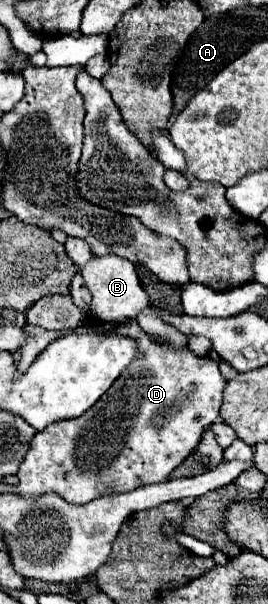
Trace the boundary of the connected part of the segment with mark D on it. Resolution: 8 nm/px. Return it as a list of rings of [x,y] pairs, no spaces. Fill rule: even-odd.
[[[135,319],[131,321],[125,321],[119,329],[125,331],[125,335],[129,337],[135,337],[139,341],[139,355],[135,355],[135,359],[123,369],[123,375],[113,383],[113,387],[107,391],[107,395],[103,395],[103,399],[99,399],[99,403],[95,403],[95,407],[91,407],[91,411],[83,413],[79,419],[69,419],[69,421],[59,421],[59,423],[53,423],[49,425],[45,431],[39,431],[31,443],[29,443],[29,451],[25,453],[21,465],[19,465],[19,471],[17,471],[17,477],[19,477],[19,485],[17,485],[17,493],[19,495],[25,495],[25,497],[31,497],[31,495],[41,495],[41,493],[47,493],[47,491],[55,491],[59,493],[65,501],[69,503],[77,503],[77,505],[83,505],[87,501],[93,501],[101,495],[113,495],[113,493],[125,493],[125,491],[133,491],[141,485],[149,485],[149,483],[159,483],[159,481],[165,481],[169,477],[169,473],[183,463],[183,459],[197,447],[203,431],[215,423],[215,419],[219,417],[219,407],[221,407],[221,399],[223,399],[223,389],[225,389],[225,383],[227,379],[223,379],[221,371],[219,371],[219,363],[209,357],[209,355],[197,355],[193,353],[187,345],[183,347],[167,347],[167,345],[161,345],[161,343],[155,343],[151,341],[143,331],[141,327],[137,325]]]

